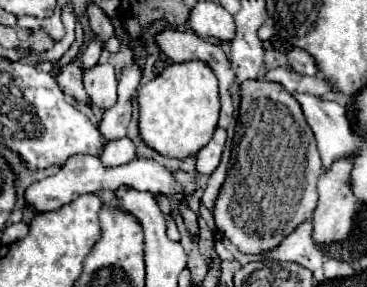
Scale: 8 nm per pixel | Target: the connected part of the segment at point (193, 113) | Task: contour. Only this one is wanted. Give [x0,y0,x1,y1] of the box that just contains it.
[138,62,220,160]

